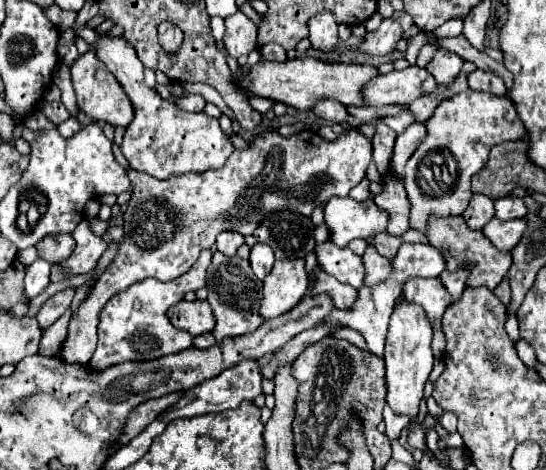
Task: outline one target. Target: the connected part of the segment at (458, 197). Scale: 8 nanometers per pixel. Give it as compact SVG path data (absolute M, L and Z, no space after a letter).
M473 89L443 99L425 127L427 137L405 165L405 191L411 201L411 227L421 231L425 231L427 217L431 213L447 217L461 215L465 211L473 195L471 177L485 167L485 159L489 159L489 147L493 147L493 143L517 141L525 135L525 127L509 99Z

